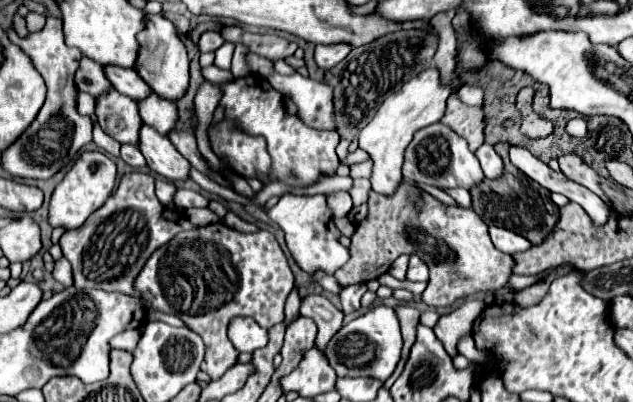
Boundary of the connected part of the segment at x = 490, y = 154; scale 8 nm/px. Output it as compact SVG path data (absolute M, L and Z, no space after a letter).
M484 143L478 151L476 151L480 163L482 163L482 171L488 179L496 179L498 175L502 175L502 159L500 155L494 151L492 145Z

